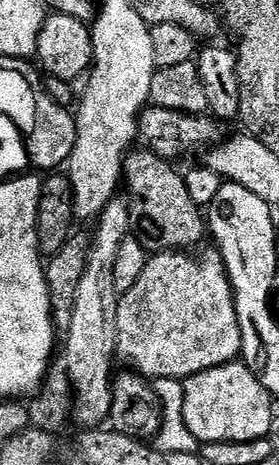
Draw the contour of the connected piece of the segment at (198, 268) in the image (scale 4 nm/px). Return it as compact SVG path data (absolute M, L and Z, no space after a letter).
M159 251L149 258L133 285L120 294L117 307L116 354L130 368L151 381L161 378L186 380L215 366L234 362L242 354L241 327L234 309L234 291L218 251L198 261L183 251Z

